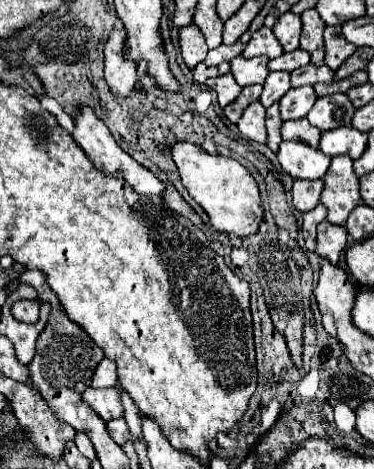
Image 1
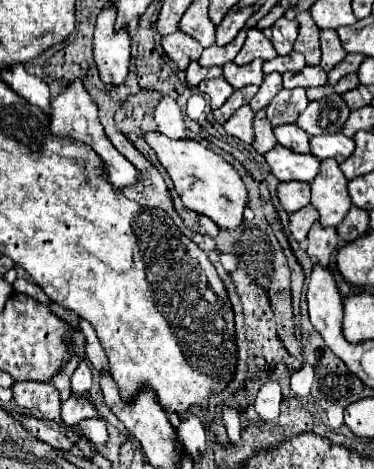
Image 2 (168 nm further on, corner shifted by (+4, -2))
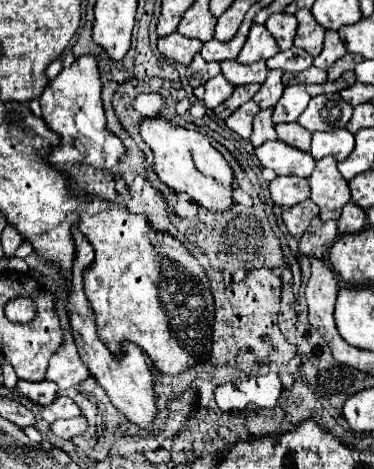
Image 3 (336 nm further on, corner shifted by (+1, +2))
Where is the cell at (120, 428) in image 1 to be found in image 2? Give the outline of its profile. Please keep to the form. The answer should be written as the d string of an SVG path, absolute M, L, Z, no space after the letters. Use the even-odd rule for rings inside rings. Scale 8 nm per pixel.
M92 417L88 421L74 425L74 431L78 435L84 433L94 445L104 445L108 441L108 427L106 427L106 421L100 417Z

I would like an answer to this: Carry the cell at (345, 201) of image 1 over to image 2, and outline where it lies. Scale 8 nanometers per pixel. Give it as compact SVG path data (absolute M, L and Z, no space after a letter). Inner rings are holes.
M326 159L320 165L320 173L310 183L312 205L320 213L322 227L336 227L352 207L348 195L348 179L342 175L336 159Z

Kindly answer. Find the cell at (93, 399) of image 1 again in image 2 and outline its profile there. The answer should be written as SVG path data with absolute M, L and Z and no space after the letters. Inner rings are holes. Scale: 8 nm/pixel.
M72 395L66 403L62 403L62 421L66 425L76 425L90 417L98 417L96 403L90 397Z

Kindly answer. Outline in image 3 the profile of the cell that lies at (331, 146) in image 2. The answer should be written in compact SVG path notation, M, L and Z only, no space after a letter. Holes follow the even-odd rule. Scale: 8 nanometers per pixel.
M337 129L331 133L313 133L311 155L313 159L323 159L333 155L337 161L345 161L355 147L355 137L347 129Z

